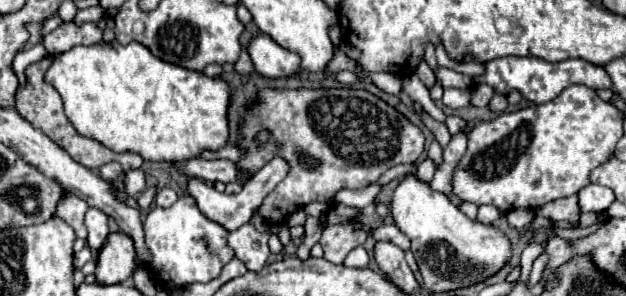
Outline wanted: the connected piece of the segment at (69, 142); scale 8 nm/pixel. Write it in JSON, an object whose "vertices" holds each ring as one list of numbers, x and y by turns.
{"vertices":[[46,56,46,58,42,58,40,62,34,62,34,64,30,64,30,66,26,68,26,78,28,78,28,80,26,80,24,86,18,88,18,94,16,94,16,110,18,110,18,114,20,114,24,120,28,120,36,130,44,132,44,134,46,134,52,142,56,142,60,148,64,148,64,150,72,156,72,160,76,160,78,164,82,164,82,166,86,166,86,168,90,168,90,170,98,170,100,166,104,166,104,164,110,162,110,160,120,162,124,170,142,168,144,160,142,160,140,154,136,154,136,152,114,152,112,148,108,148,108,146,96,142,94,138,84,138,84,136,80,136,80,134,74,130,74,126,68,122,68,118,66,118,66,114,64,114,64,106,62,106,60,94,54,90,54,86,50,86,50,84,44,80,44,74,46,74,46,70,50,68,52,62,54,62,54,56]]}

